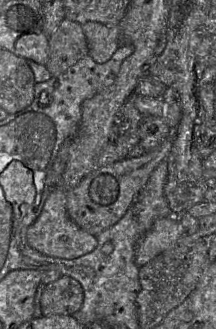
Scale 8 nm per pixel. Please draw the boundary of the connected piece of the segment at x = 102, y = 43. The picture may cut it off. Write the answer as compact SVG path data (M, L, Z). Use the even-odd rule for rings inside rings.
M91 21L82 25L86 36L89 55L99 64L107 62L119 48L122 32L119 25L104 25Z

